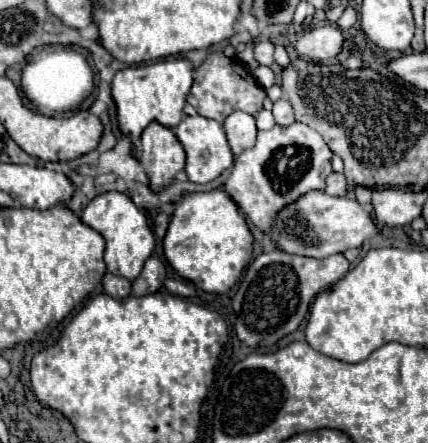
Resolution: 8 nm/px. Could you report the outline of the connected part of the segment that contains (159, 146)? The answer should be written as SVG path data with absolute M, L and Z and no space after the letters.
M150 122L142 132L142 152L140 162L150 180L152 190L168 186L176 172L184 170L186 156L174 130L162 126L160 122Z

